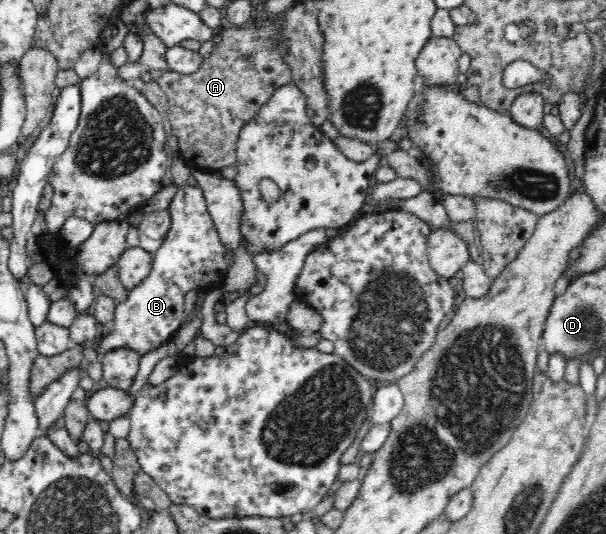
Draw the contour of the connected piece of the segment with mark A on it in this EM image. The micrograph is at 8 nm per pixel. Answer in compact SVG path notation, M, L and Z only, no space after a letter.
M271 16L261 23L254 23L249 29L233 27L224 31L217 40L216 50L202 61L200 68L192 74L179 72L162 72L155 75L155 80L167 94L168 117L171 134L179 140L180 158L189 168L203 171L220 171L222 168L233 166L237 162L237 143L242 128L257 115L261 105L265 105L271 95L282 85L289 84L291 70L283 60L285 50L273 50L275 37L281 30L273 26L275 17Z

